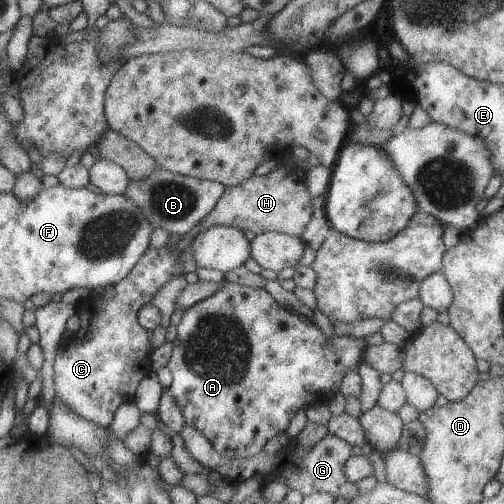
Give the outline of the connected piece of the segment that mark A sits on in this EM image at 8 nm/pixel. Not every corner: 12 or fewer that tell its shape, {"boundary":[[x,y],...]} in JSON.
{"boundary":[[223,280],[169,392],[227,458],[326,404],[367,343]]}

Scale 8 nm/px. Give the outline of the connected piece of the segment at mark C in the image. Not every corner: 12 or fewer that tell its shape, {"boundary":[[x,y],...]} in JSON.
{"boundary":[[168,242],[81,302],[54,398],[109,427],[152,371],[137,311],[173,276]]}

